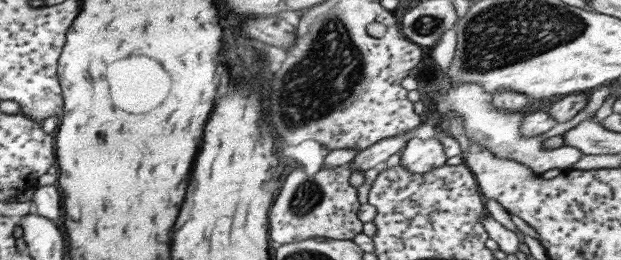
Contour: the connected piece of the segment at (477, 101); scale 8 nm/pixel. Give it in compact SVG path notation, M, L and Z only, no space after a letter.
M463 82L459 86L450 86L446 91L435 90L433 99L435 100L436 111L442 115L445 128L450 122L452 116L459 116L463 120L464 134L468 140L487 148L487 151L493 153L495 157L515 160L531 169L533 173L541 175L545 170L559 168L560 170L569 170L572 164L575 164L582 156L582 152L571 146L562 146L554 150L548 150L542 146L544 142L541 134L522 138L519 134L519 123L523 121L525 113L521 110L515 112L505 112L497 110L491 104L492 96L489 95L479 84Z

